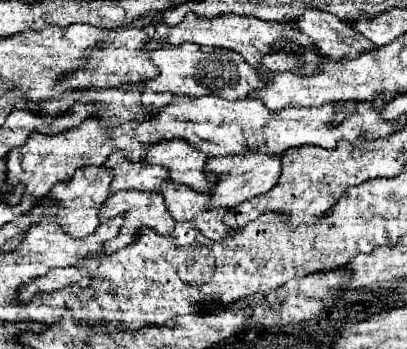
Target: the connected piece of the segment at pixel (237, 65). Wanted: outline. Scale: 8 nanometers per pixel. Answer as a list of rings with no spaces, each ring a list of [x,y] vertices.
[[[157,44],[151,52],[151,62],[159,66],[159,78],[151,78],[151,82],[141,82],[141,98],[147,110],[167,106],[175,96],[221,96],[225,100],[243,100],[247,94],[259,86],[263,86],[261,76],[253,66],[247,66],[241,54],[233,50],[215,50],[199,44],[183,44],[183,46],[167,46]]]

